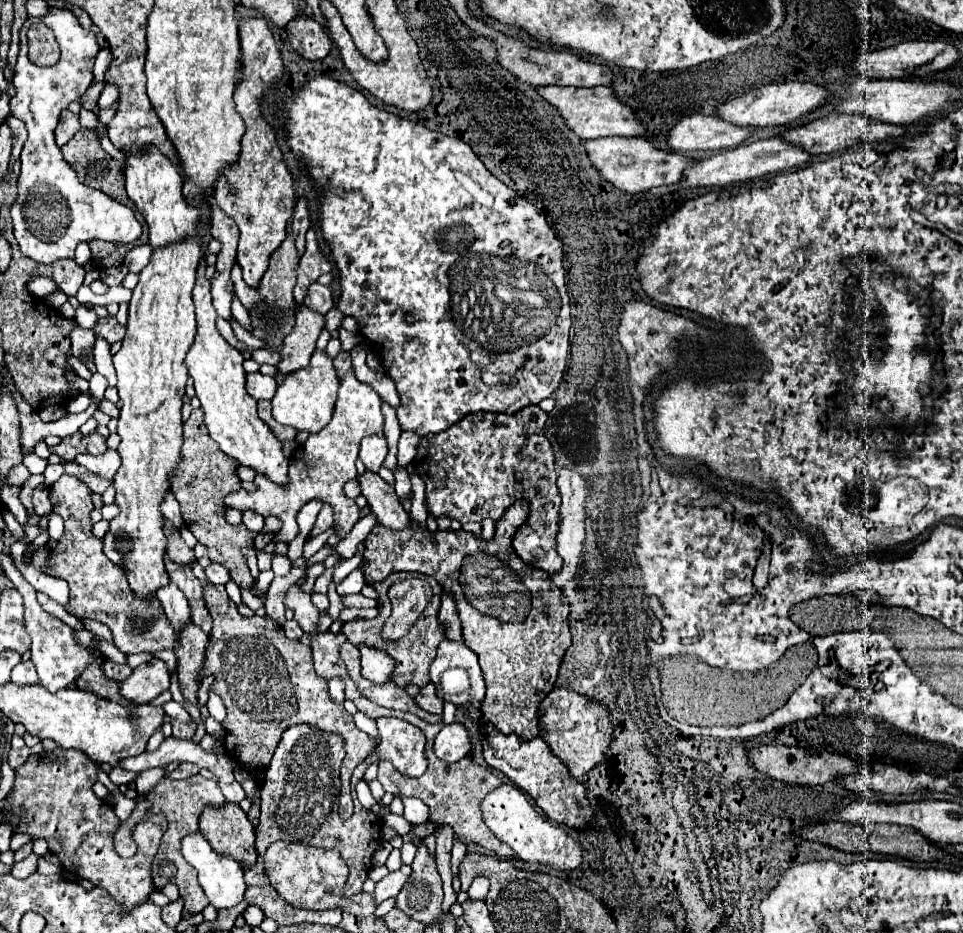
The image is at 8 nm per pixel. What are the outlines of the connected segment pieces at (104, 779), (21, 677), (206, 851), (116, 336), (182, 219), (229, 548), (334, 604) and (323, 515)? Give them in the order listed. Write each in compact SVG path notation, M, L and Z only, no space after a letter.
M98 764L98 780L102 782L108 790L113 794L115 799L114 811L116 816L122 821L126 820L132 813L136 806L136 801L133 799L127 799L123 793L119 790L118 786L115 786L108 775L104 773L101 766Z
M20 662L14 670L12 670L12 682L20 684L20 686L30 686L30 684L38 684L38 674L34 664L28 662Z
M190 832L182 838L182 854L186 858L186 862L190 866L196 868L198 872L198 882L202 886L202 890L206 892L210 904L214 908L232 908L236 906L242 898L244 898L244 892L246 892L246 882L244 882L244 872L242 872L242 866L230 858L230 856L222 856L222 854L216 854L212 850L212 846L208 844L208 840L200 834L200 832Z
M109 316L106 320L99 319L96 326L99 325L99 336L103 337L109 344L122 341L126 328L120 325L114 316Z
M146 146L140 156L128 154L126 150L122 150L122 154L126 156L126 170L124 170L126 192L130 200L136 204L138 212L142 212L142 216L148 222L150 246L158 248L196 236L200 212L188 206L186 198L182 196L182 176L178 166L154 146Z
M192 410L190 418L184 422L184 444L182 444L182 460L170 474L170 488L172 494L176 496L180 504L182 518L188 526L188 530L196 536L200 544L208 548L208 556L212 562L218 562L228 568L230 578L240 586L240 588L250 588L252 584L252 574L246 566L246 560L240 552L242 546L252 548L254 534L246 530L246 526L230 526L224 518L224 508L222 508L222 498L228 492L240 490L240 478L236 476L236 462L232 458L226 458L222 450L218 450L218 444L206 434L206 426L202 420L202 410Z
M330 583L327 592L328 599L330 601L330 606L328 608L329 616L335 621L338 619L341 611L344 609L341 597L336 591L335 583Z
M322 504L322 510L320 510L320 514L318 514L318 520L316 520L316 524L314 524L314 536L318 536L318 534L322 534L322 532L326 532L330 526L332 526L332 506L330 504Z

